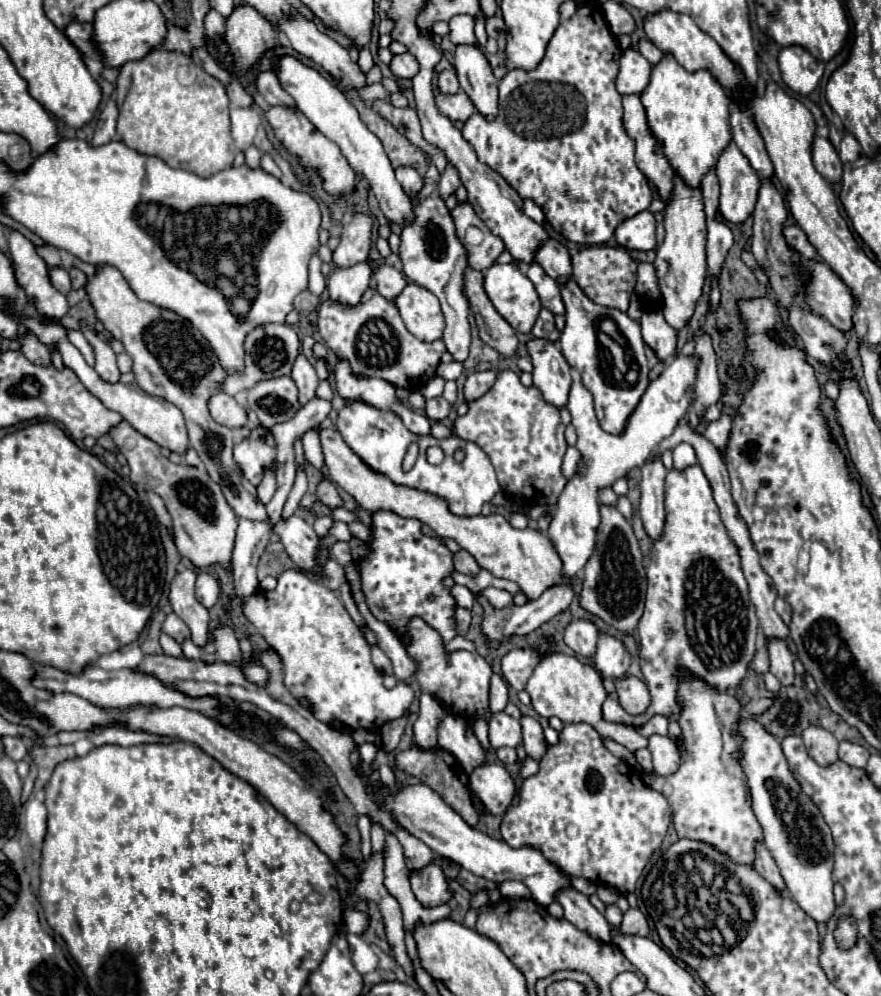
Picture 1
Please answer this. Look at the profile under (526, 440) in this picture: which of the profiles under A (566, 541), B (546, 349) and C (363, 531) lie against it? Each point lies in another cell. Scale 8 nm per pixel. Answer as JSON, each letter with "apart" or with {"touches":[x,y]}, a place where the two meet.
{"A":{"touches":[561,494]},"B":{"touches":[543,397]},"C":"apart"}

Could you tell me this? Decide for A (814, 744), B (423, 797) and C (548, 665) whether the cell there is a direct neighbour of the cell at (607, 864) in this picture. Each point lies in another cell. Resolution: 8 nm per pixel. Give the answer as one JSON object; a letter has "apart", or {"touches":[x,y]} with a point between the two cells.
{"A":"apart","B":{"touches":[541,853]},"C":{"touches":[589,725]}}

